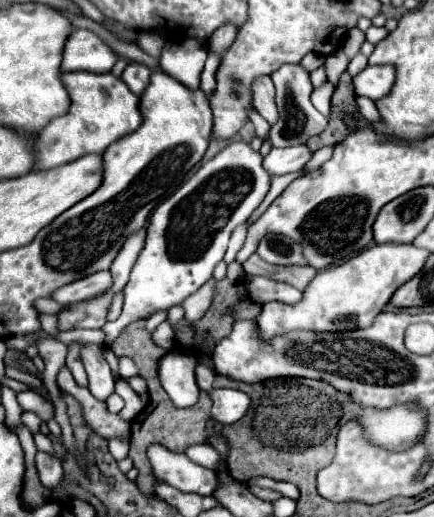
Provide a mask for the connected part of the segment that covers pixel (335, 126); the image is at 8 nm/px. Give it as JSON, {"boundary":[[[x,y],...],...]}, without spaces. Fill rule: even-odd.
{"boundary":[[[345,71],[337,83],[337,89],[331,99],[331,115],[329,115],[329,125],[321,135],[315,135],[309,139],[305,145],[309,151],[317,151],[327,145],[337,145],[341,139],[345,139],[349,133],[367,127],[367,119],[359,113],[357,107],[357,97],[353,89],[353,77]]]}

